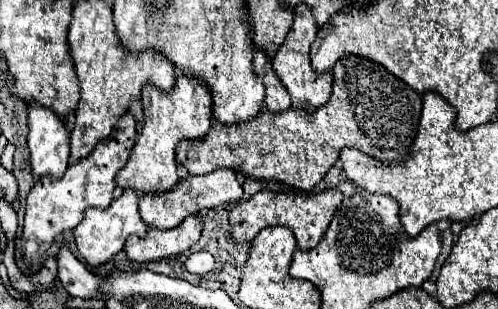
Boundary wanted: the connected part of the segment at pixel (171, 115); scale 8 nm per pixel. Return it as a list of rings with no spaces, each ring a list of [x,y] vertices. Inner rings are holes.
[[[177,75],[171,93],[157,93],[157,89],[145,87],[141,103],[145,111],[145,125],[137,137],[127,165],[117,173],[115,183],[123,191],[133,189],[137,195],[165,193],[179,183],[175,161],[177,143],[183,139],[203,137],[211,127],[211,95],[207,93],[205,85],[199,85],[199,81]]]

